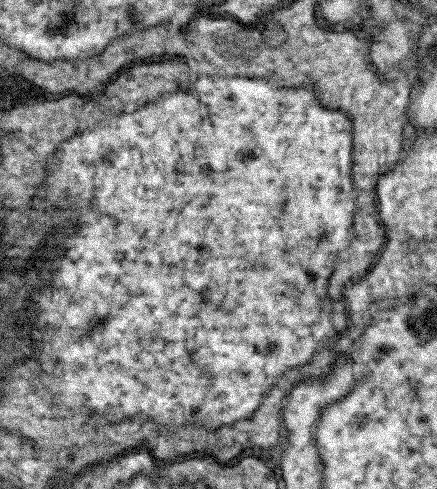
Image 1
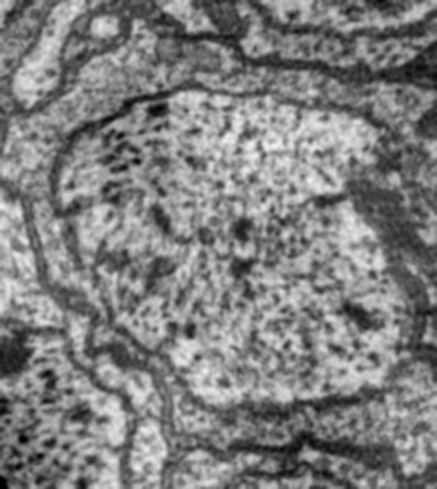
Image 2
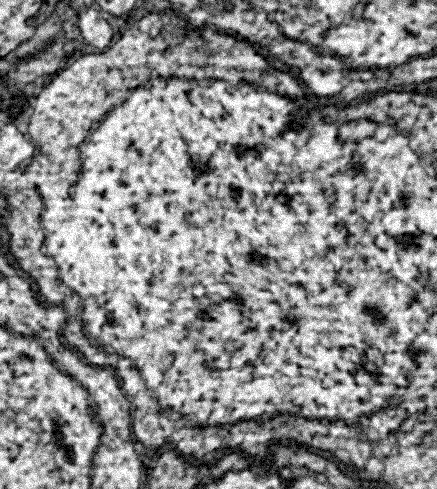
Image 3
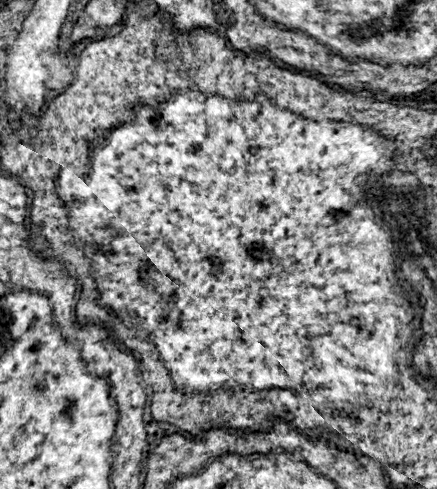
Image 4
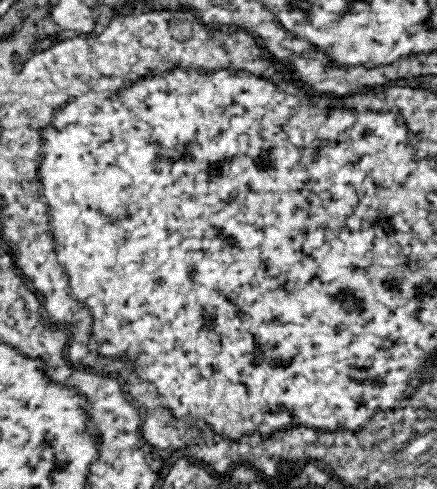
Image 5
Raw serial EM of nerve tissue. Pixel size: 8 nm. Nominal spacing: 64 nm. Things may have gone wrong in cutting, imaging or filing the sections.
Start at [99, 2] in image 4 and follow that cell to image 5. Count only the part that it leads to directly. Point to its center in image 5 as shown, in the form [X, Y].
[69, 14]

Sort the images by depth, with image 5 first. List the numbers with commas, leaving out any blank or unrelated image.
5, 3, 1, 2, 4

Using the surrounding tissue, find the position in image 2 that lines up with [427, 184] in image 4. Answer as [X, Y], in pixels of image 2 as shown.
[411, 182]

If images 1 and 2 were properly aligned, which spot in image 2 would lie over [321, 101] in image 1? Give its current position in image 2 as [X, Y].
[113, 112]

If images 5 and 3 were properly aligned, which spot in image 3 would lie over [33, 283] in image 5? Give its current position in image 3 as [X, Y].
[19, 270]

